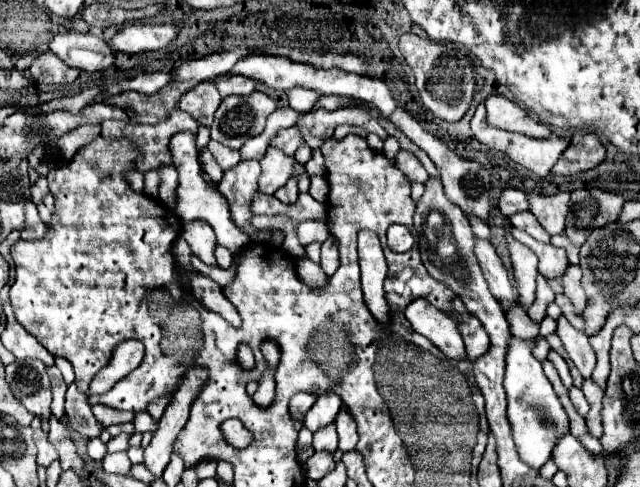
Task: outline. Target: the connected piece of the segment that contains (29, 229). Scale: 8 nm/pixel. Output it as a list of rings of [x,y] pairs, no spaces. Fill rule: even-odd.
[[[28,202],[26,204],[26,224],[24,224],[24,230],[20,232],[20,238],[34,242],[34,240],[42,240],[42,236],[46,236],[46,224],[40,220],[36,206]]]

